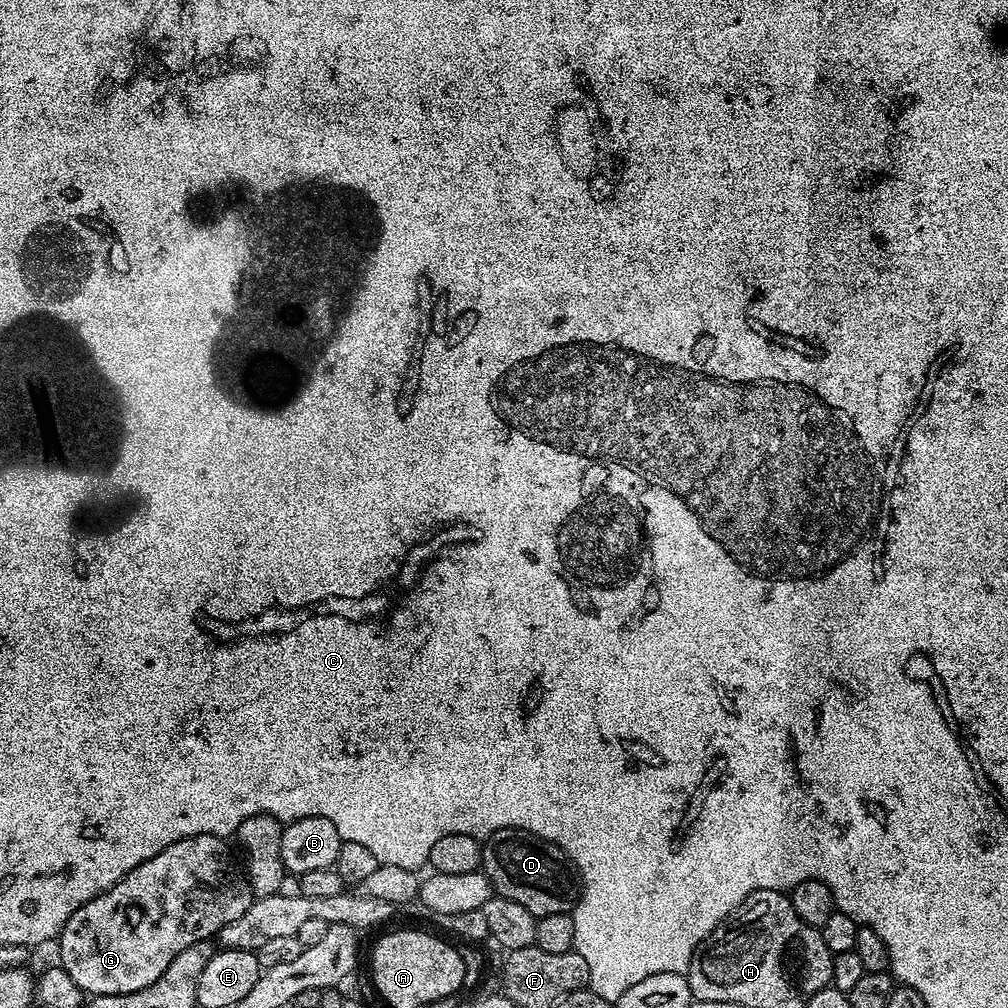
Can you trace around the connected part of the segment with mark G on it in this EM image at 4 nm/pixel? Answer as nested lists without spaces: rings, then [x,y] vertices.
[[[219,836],[182,838],[178,842],[166,846],[166,850],[162,850],[162,854],[154,854],[154,858],[150,858],[146,862],[142,862],[142,866],[130,870],[130,874],[126,874],[126,878],[119,880],[110,890],[98,894],[90,902],[86,902],[78,910],[74,910],[74,914],[70,914],[66,926],[58,937],[59,963],[66,970],[66,974],[70,974],[70,978],[74,978],[74,982],[78,982],[78,986],[89,997],[130,994],[134,990],[142,990],[146,986],[150,986],[150,982],[158,982],[158,978],[162,978],[162,974],[166,974],[166,966],[170,966],[170,962],[174,962],[174,958],[178,958],[178,954],[182,954],[182,950],[186,950],[192,944],[197,944],[199,940],[211,941],[214,934],[220,933],[222,926],[242,918],[242,914],[246,914],[246,910],[250,910],[254,899],[252,887],[249,886],[247,875],[242,871],[241,865],[240,868],[236,865],[231,850],[224,844],[227,843]]]

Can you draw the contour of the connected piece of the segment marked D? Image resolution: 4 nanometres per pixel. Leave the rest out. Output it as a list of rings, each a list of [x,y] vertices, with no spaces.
[[[503,828],[490,834],[483,841],[480,850],[480,867],[486,878],[490,878],[495,895],[510,898],[510,902],[518,902],[518,906],[526,906],[526,910],[530,910],[530,914],[537,918],[546,914],[571,913],[580,901],[582,891],[580,874],[572,865],[572,859],[557,844],[546,842],[529,832],[517,828]]]

